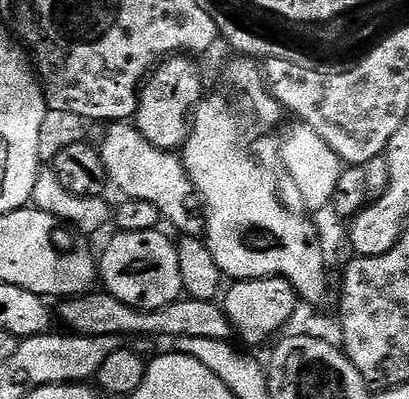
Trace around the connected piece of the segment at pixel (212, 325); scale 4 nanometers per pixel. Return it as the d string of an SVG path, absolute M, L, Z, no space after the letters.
M87 292L76 294L73 298L65 299L58 310L58 318L63 322L67 331L83 334L84 336L112 336L119 340L125 339L125 334L142 334L138 336L154 336L159 334L162 338L173 340L184 336L196 336L200 340L224 340L231 341L232 327L226 316L226 311L222 309L217 301L205 302L195 298L183 297L181 300L168 304L159 310L135 310L134 307L124 304L124 300L116 300L116 296L105 292Z

